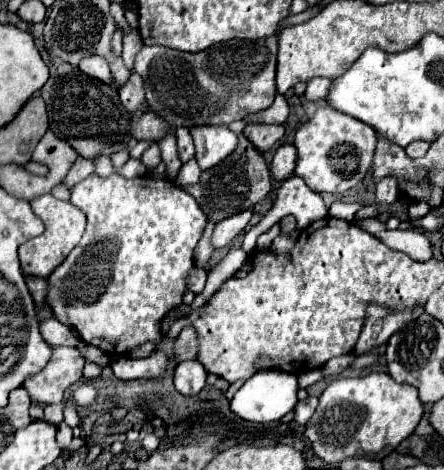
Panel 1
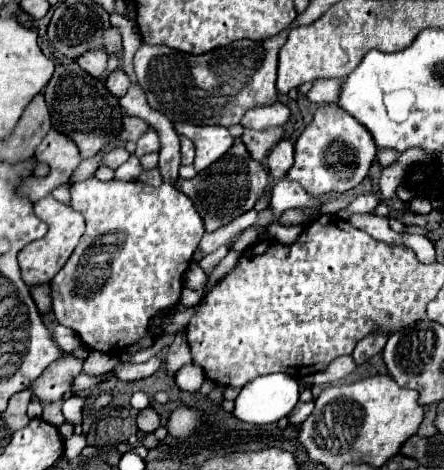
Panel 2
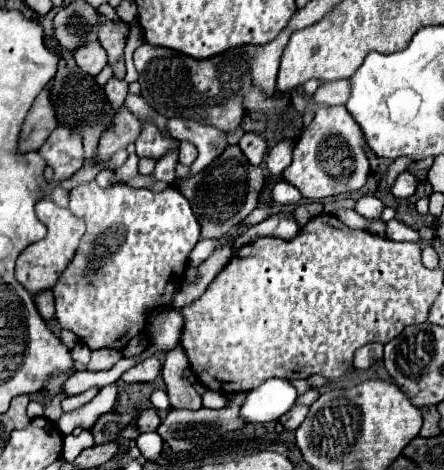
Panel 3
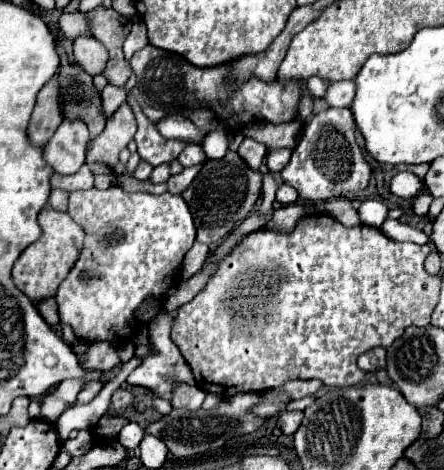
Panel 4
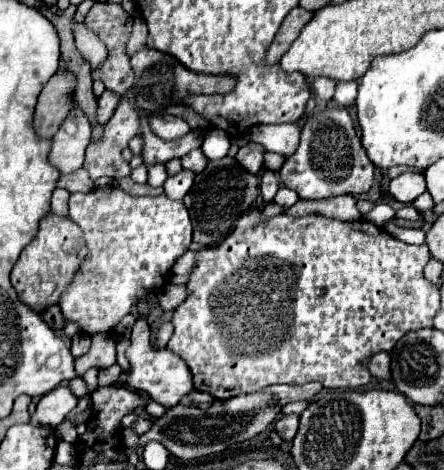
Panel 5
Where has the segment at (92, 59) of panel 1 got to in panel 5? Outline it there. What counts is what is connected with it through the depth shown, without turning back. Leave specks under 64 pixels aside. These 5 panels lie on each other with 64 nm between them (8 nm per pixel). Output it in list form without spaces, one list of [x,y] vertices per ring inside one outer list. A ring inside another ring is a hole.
[[[76,24],[74,38],[76,38],[76,48],[78,48],[80,56],[84,56],[84,60],[92,66],[92,70],[100,68],[100,64],[104,64],[104,60],[108,56],[102,40],[92,30],[88,30],[84,24]]]

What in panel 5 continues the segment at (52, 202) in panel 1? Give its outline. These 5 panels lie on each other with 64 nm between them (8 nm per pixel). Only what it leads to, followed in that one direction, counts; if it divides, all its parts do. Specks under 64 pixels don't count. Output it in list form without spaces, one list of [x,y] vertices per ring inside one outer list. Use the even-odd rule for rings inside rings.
[[[48,214],[40,220],[38,236],[22,250],[18,262],[12,268],[12,286],[16,288],[20,300],[28,304],[36,312],[44,312],[46,306],[56,304],[60,300],[60,292],[64,284],[72,280],[80,260],[84,260],[86,244],[78,224],[74,224],[68,216]]]

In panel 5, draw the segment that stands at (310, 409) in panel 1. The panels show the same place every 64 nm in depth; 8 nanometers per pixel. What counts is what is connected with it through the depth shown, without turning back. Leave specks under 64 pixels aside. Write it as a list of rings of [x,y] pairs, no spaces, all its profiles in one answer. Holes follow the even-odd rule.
[[[298,414],[282,416],[282,418],[276,422],[278,434],[280,434],[284,440],[292,440],[292,438],[296,436],[296,430],[298,430],[298,420],[300,420]]]

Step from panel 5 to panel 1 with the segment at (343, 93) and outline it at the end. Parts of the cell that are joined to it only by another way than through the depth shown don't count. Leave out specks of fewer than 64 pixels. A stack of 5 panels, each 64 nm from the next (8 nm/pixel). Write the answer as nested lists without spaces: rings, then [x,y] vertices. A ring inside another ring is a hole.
[[[312,78],[312,80],[306,82],[304,98],[306,100],[322,100],[322,98],[326,98],[328,88],[330,88],[330,80],[326,80],[326,78]]]

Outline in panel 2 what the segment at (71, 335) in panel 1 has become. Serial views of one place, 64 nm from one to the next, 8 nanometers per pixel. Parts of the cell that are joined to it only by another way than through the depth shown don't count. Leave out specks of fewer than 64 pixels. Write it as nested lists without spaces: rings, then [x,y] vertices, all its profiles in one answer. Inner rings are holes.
[[[54,324],[50,328],[50,334],[52,334],[52,340],[64,350],[64,352],[72,352],[80,346],[80,338],[76,336],[76,332],[72,332],[70,328],[66,326],[60,326],[60,324]]]

